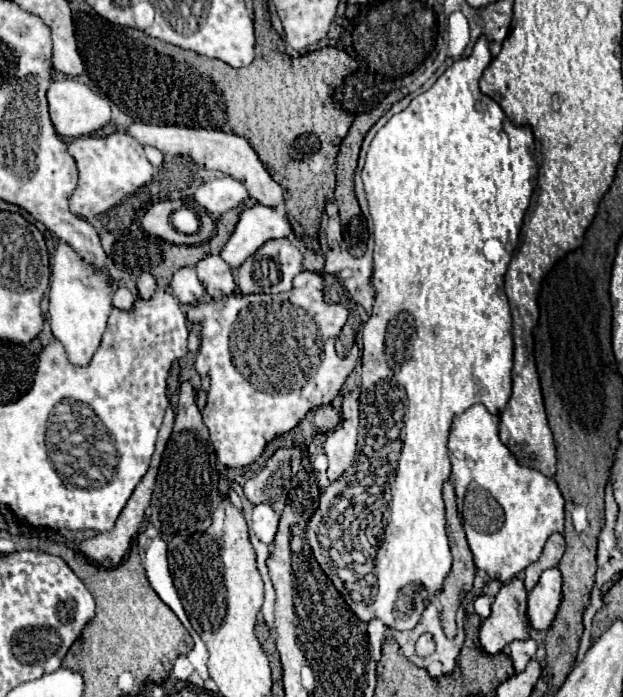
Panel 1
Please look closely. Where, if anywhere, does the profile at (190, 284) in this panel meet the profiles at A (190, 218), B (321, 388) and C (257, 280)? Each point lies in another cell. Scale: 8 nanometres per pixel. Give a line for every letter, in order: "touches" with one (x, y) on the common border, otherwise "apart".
A: apart
B: touches (194, 303)
C: apart

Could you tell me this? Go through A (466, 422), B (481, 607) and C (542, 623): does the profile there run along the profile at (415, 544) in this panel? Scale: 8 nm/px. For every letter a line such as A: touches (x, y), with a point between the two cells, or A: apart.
A: touches (451, 430)
B: apart
C: apart

